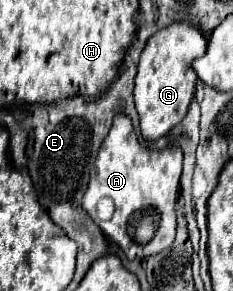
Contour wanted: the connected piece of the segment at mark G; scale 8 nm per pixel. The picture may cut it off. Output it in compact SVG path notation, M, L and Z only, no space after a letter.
M175 22L149 38L135 76L135 106L141 116L143 138L157 140L185 118L197 84L197 72L191 68L191 62L203 56L205 50L207 40L187 22Z

